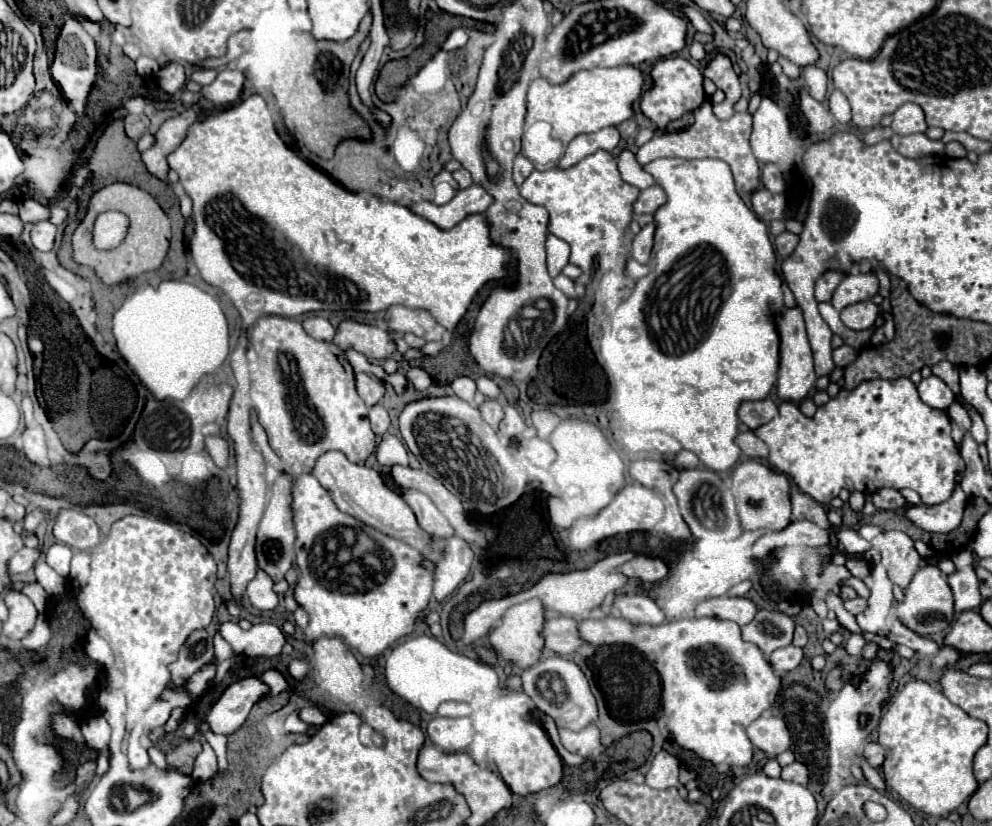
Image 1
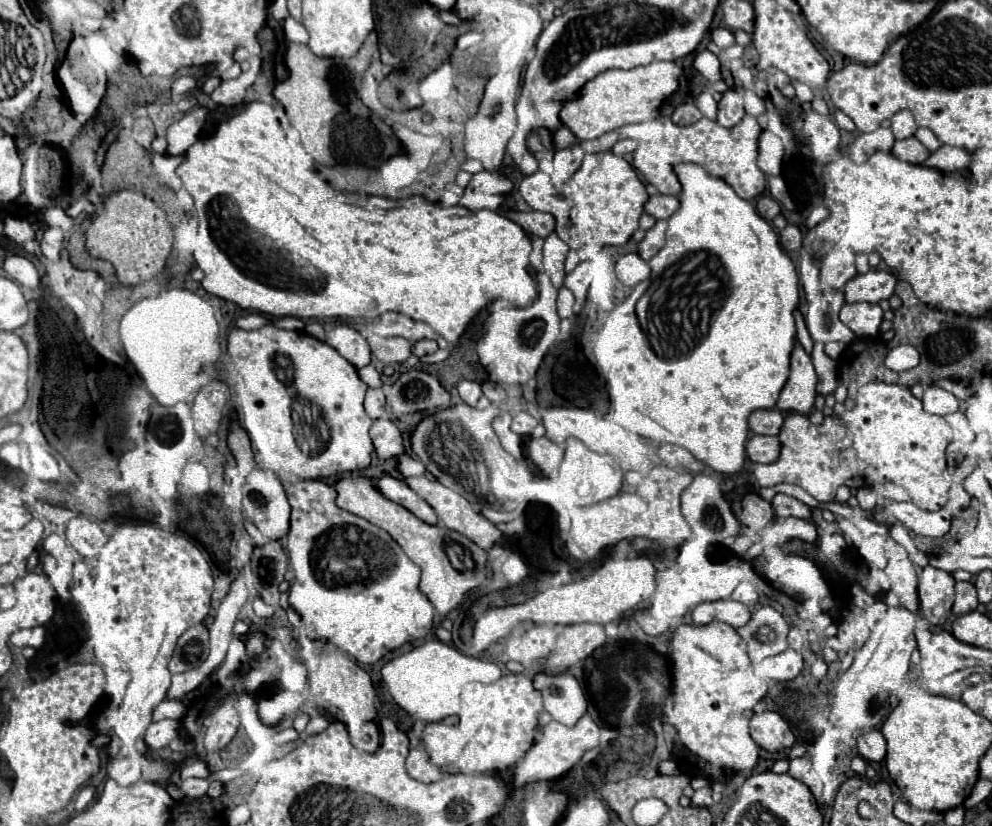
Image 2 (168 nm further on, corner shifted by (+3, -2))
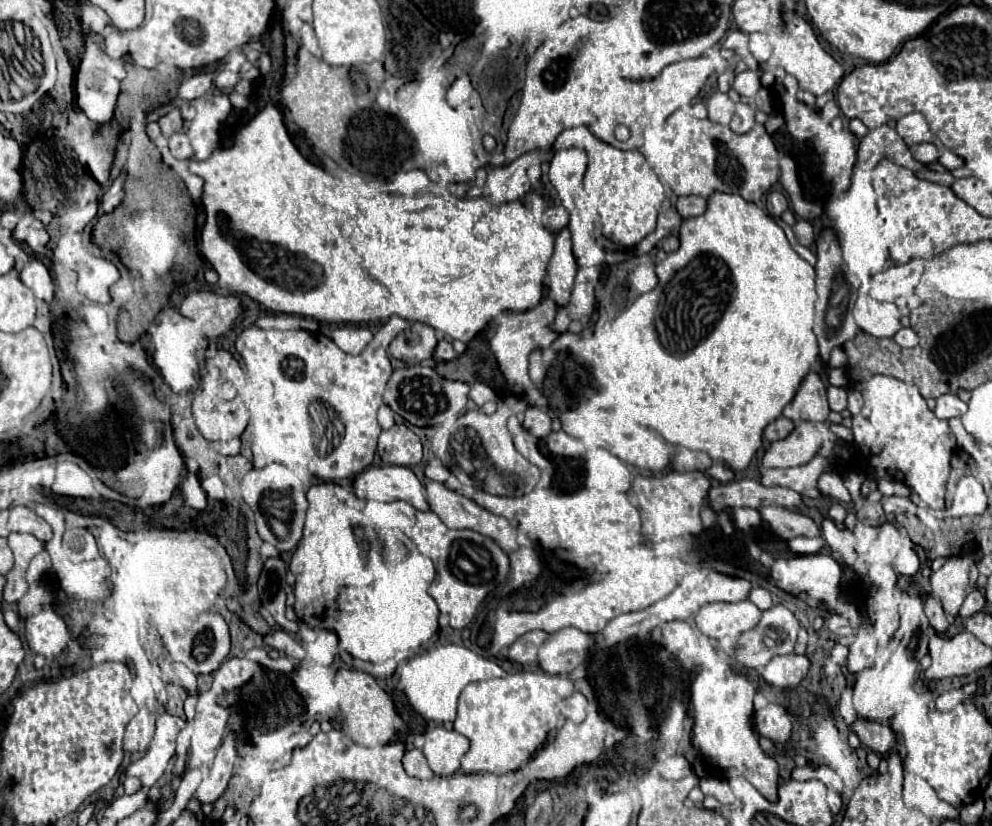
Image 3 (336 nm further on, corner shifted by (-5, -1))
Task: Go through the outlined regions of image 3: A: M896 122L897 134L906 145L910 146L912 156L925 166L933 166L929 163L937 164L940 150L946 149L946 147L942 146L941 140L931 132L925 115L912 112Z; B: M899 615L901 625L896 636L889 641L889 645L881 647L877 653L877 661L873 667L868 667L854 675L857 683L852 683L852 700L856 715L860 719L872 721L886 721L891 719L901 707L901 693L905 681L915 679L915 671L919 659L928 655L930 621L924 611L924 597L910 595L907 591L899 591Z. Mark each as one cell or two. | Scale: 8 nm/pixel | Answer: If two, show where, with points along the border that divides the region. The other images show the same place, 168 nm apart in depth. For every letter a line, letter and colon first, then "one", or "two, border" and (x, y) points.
A: two, border (910, 146), (920, 142), (931, 142), (940, 149)
B: one

